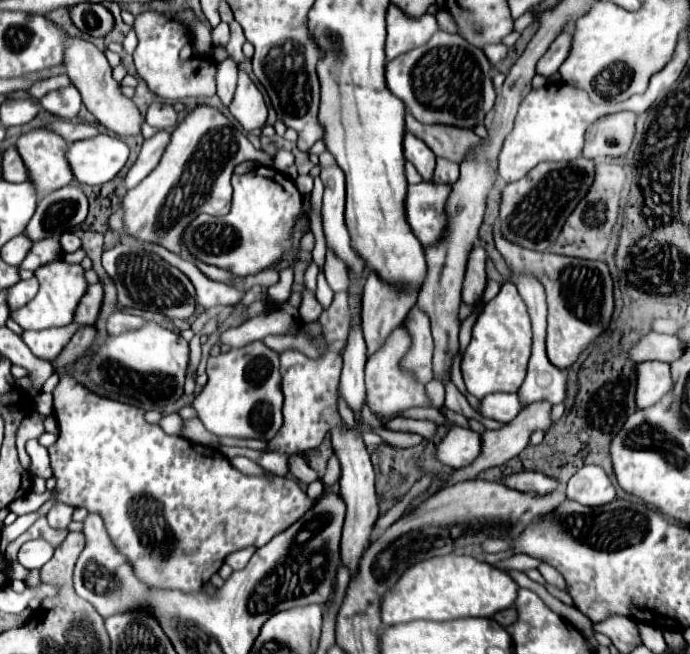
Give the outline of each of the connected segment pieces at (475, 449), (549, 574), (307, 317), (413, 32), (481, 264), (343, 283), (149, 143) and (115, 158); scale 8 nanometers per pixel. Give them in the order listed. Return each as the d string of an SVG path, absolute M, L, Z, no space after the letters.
M450 423L446 437L436 445L436 459L454 469L470 465L470 461L474 461L478 453L480 453L480 435L456 423Z
M544 563L544 565L540 565L540 569L538 569L542 575L544 575L544 579L550 583L550 585L554 585L554 587L558 587L560 591L568 591L568 585L566 585L566 579L556 571L556 569L552 569L548 563Z
M306 287L302 289L302 303L300 303L300 317L302 317L302 321L312 321L312 319L316 319L324 309L322 309L322 305L316 301L316 297L312 295L312 291L308 291Z
M390 5L386 13L386 40L385 55L388 61L396 59L398 55L428 43L428 37L432 37L438 31L436 17L426 13L426 17L406 17L400 9Z
M482 247L472 249L472 257L468 261L466 277L464 277L464 289L462 289L462 301L466 305L474 305L482 301L482 293L486 289L486 253Z
M326 249L326 263L324 263L324 275L328 285L332 287L332 291L340 291L340 289L348 289L348 273L346 273L346 265L340 257L336 257L336 253L332 249Z
M158 131L154 137L146 139L142 145L142 151L138 155L138 161L132 165L132 169L126 175L126 187L132 189L136 183L140 183L160 161L164 155L166 145L170 143L170 133L168 131Z
M112 135L74 141L66 149L66 161L70 163L74 179L82 185L104 185L116 177L126 159L126 143Z

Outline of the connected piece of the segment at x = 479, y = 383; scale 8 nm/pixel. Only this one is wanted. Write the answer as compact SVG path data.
M504 283L500 293L486 303L482 315L478 315L472 341L462 359L462 377L468 393L474 397L484 397L488 393L514 393L520 389L530 357L532 331L526 305L514 283Z

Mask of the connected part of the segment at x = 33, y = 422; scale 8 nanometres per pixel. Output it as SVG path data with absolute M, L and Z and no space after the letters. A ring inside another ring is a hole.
M32 411L28 417L24 417L24 421L20 423L18 431L16 431L16 447L18 447L18 455L20 455L20 463L24 467L30 467L30 457L26 453L26 441L28 439L38 439L44 433L44 425L42 425L44 415Z

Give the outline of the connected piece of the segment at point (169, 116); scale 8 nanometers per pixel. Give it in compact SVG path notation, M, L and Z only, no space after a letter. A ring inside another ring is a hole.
M152 103L146 111L146 123L156 129L174 129L178 125L178 115L170 103Z

